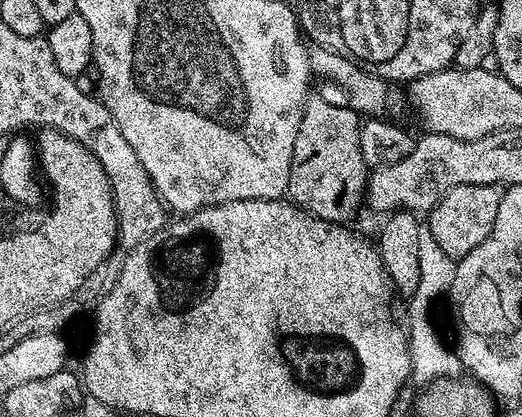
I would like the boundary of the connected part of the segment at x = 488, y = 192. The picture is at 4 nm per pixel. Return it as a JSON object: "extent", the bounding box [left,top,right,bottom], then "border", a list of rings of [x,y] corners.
{"extent":[426,183,504,260],"border":[[[490,183],[462,184],[450,188],[427,215],[426,229],[432,233],[434,240],[438,240],[438,248],[442,248],[446,256],[462,260],[474,252],[474,248],[478,248],[486,236],[490,236],[494,228],[494,216],[498,216],[498,204],[502,204],[503,195],[504,190],[499,185]]]}

